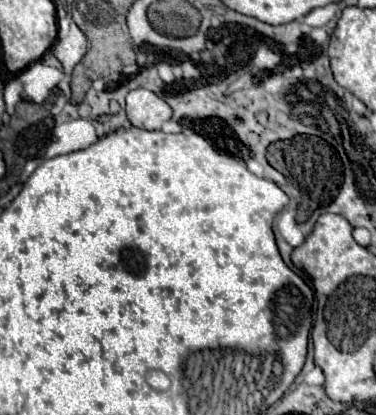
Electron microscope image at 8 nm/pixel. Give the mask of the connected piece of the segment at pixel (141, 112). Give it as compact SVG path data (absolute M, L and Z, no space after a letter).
M134 89L126 95L126 113L134 127L160 129L172 117L170 105L148 89Z

